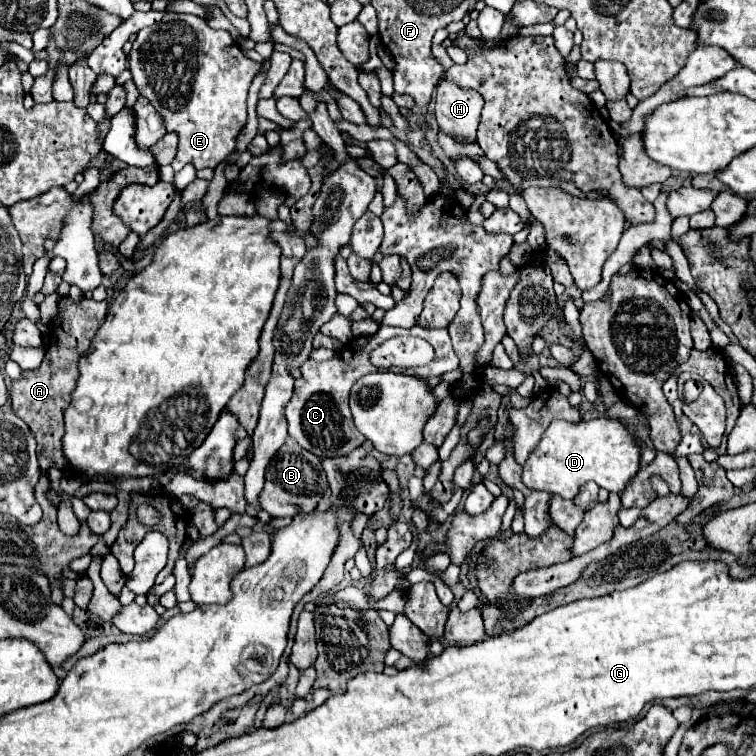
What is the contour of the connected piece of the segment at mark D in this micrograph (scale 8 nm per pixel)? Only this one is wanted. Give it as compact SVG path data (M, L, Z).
M598 417L580 423L558 419L548 425L540 443L526 459L522 481L530 489L556 493L564 499L574 499L578 489L588 481L594 481L602 489L620 495L640 469L640 453L642 449L638 447L636 437L618 419Z

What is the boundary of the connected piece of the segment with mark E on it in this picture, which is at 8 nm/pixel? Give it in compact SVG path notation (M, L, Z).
M166 13L164 21L138 31L128 55L128 69L140 95L144 95L164 119L166 131L178 135L178 155L172 161L174 171L180 171L186 163L192 163L196 169L216 169L220 163L228 163L230 155L236 151L236 137L246 125L246 97L250 83L260 69L260 63L244 57L228 31L214 31L200 17Z

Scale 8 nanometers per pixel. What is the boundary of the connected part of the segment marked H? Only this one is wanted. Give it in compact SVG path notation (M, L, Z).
M442 79L436 87L436 119L448 135L476 137L482 111L482 95L474 89L460 89L458 83Z

